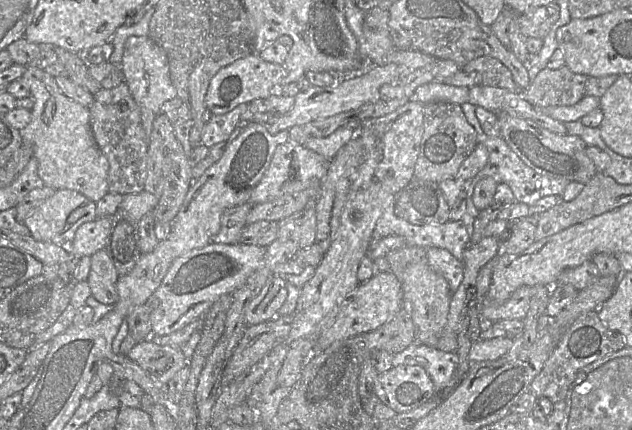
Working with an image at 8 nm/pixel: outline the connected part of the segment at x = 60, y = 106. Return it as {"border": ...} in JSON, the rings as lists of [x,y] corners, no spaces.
{"border":[[[26,66],[22,76],[34,99],[31,121],[21,129],[23,141],[31,145],[38,160],[38,174],[55,190],[75,190],[93,202],[108,193],[109,162],[97,145],[90,125],[90,109],[65,96],[55,77],[44,69]]]}

